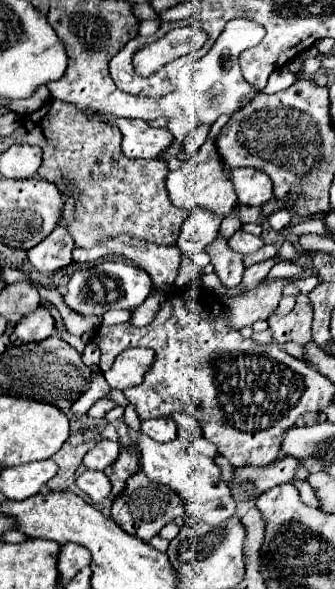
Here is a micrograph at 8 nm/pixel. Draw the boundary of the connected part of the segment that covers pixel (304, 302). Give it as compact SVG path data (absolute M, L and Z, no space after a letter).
M298 294L296 296L296 306L290 314L278 316L272 314L268 318L270 330L274 334L274 342L284 344L284 342L296 342L300 346L308 344L312 340L312 304L308 296Z

